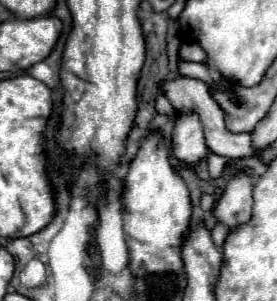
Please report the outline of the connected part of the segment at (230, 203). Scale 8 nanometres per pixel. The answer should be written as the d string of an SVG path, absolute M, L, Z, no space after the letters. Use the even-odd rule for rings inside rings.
M246 174L234 176L222 198L214 206L214 218L218 224L228 226L228 230L234 230L242 224L248 224L252 210L252 180Z

